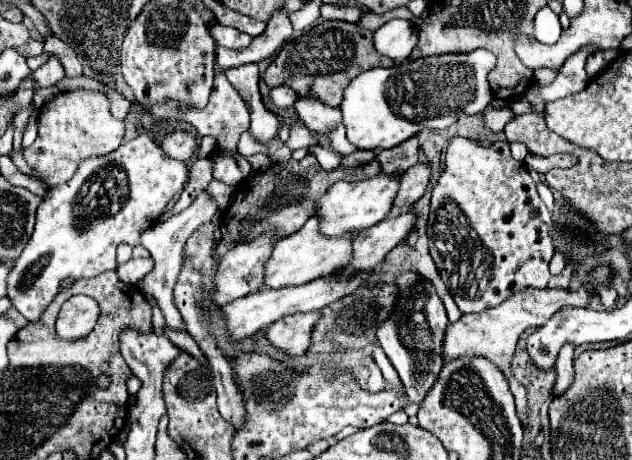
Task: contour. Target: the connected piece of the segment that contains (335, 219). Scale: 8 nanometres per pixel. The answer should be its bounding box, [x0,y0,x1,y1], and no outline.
[315,174,399,238]

